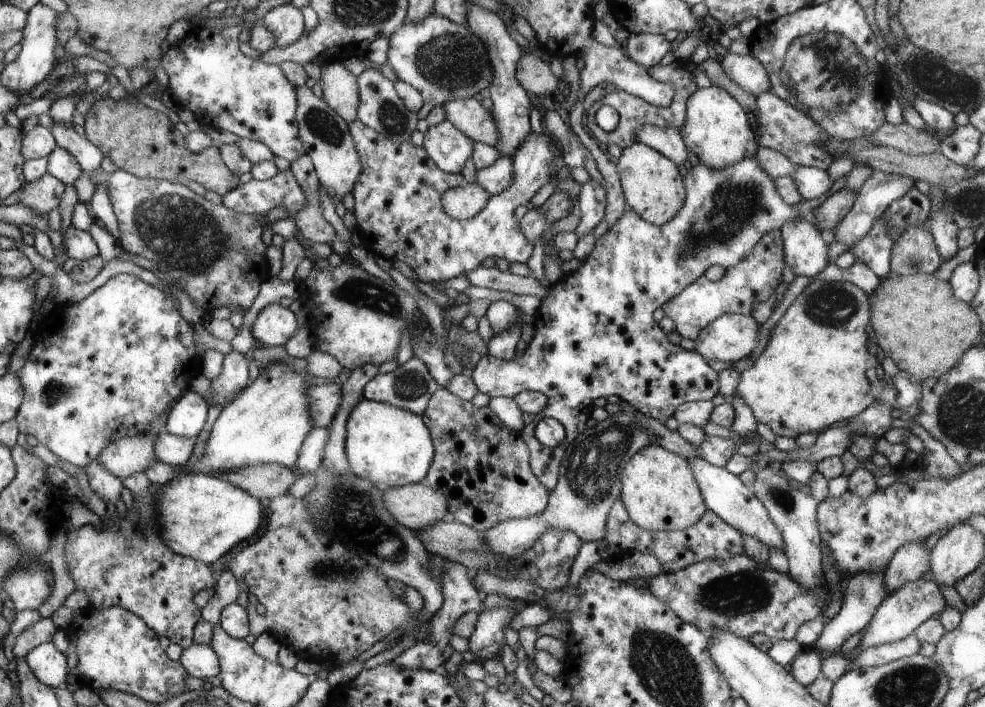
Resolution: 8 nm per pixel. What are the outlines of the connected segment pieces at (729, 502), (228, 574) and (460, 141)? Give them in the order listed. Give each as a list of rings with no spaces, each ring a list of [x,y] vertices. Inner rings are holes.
[[[694,459],[689,461],[691,464],[694,476],[696,477],[701,495],[704,499],[704,504],[708,507],[708,511],[714,512],[726,524],[735,528],[740,534],[746,537],[753,537],[757,541],[764,543],[769,550],[784,550],[785,542],[779,528],[774,524],[769,512],[756,493],[746,484],[740,481],[740,478],[726,468],[711,465],[704,459]]]
[[[224,571],[220,574],[219,581],[215,584],[215,594],[202,609],[202,618],[214,626],[219,622],[221,612],[229,604],[235,602],[241,591],[232,571]]]
[[[448,120],[430,125],[423,133],[422,147],[444,172],[457,175],[475,152],[475,141]]]

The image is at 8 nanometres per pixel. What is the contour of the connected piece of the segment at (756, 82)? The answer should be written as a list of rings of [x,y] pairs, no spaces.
[[[726,54],[719,58],[725,75],[739,85],[746,93],[757,97],[771,90],[771,80],[767,68],[751,54]]]

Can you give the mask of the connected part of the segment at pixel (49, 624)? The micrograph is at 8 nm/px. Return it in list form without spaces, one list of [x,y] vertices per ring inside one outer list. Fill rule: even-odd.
[[[40,619],[32,626],[29,624],[14,640],[12,650],[15,659],[21,659],[33,648],[42,643],[50,642],[57,630],[58,628],[54,625],[52,619]]]

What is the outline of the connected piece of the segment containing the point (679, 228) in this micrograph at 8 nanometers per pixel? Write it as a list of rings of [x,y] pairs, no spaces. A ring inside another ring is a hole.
[[[755,156],[744,158],[719,171],[713,171],[700,163],[696,168],[690,167],[683,179],[686,198],[672,220],[660,226],[653,225],[626,207],[616,225],[608,229],[599,240],[595,240],[594,248],[581,261],[578,270],[564,274],[551,285],[534,315],[534,335],[525,352],[509,361],[488,354],[470,372],[479,392],[490,398],[513,397],[522,391],[536,391],[547,396],[547,405],[535,416],[536,421],[521,430],[521,437],[528,445],[529,465],[534,476],[549,491],[558,482],[566,447],[587,427],[586,422],[591,417],[596,398],[604,396],[609,400],[625,401],[642,415],[665,425],[681,404],[711,401],[719,393],[718,373],[703,356],[671,344],[668,334],[662,331],[652,317],[654,311],[698,280],[710,266],[718,264],[727,269],[741,261],[769,231],[800,219],[808,219],[815,224],[813,212],[816,209],[805,217],[799,216],[792,205],[776,192],[775,179],[759,167]],[[543,418],[554,418],[565,428],[565,437],[556,447],[539,444],[534,435],[537,421]]]

